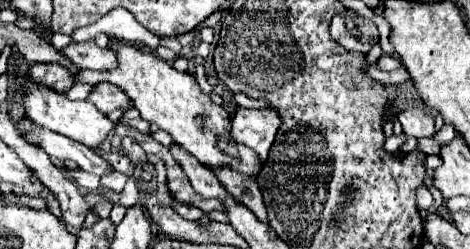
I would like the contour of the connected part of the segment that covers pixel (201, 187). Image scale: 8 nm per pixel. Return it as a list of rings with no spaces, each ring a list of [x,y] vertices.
[[[172,144],[170,146],[170,152],[172,156],[182,164],[182,170],[186,172],[186,176],[190,178],[192,182],[192,188],[204,196],[204,198],[218,198],[218,196],[226,196],[226,200],[234,200],[234,196],[230,196],[222,186],[220,182],[216,180],[216,176],[206,168],[202,166],[198,160],[194,160],[194,156],[190,156],[188,152],[182,152],[182,148],[178,148],[178,144]]]

